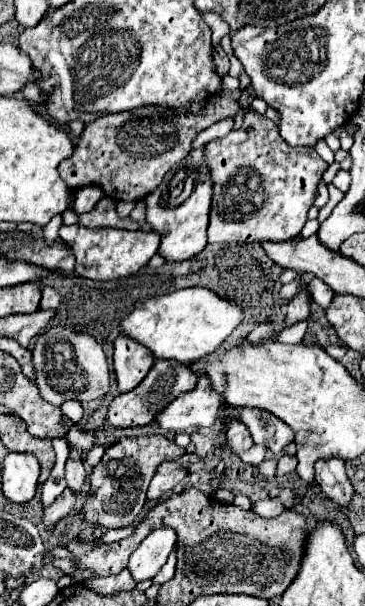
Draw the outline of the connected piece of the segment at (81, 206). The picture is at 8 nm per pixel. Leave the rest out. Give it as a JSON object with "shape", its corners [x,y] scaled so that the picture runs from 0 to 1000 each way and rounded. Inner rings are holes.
{"shape":[[[260,305],[227,309],[227,312],[205,315],[200,348],[205,348],[211,355],[222,355],[222,351],[233,351],[233,348],[249,348],[249,345],[266,338],[271,328],[282,328],[282,315],[277,315],[271,309],[260,309]]]}

